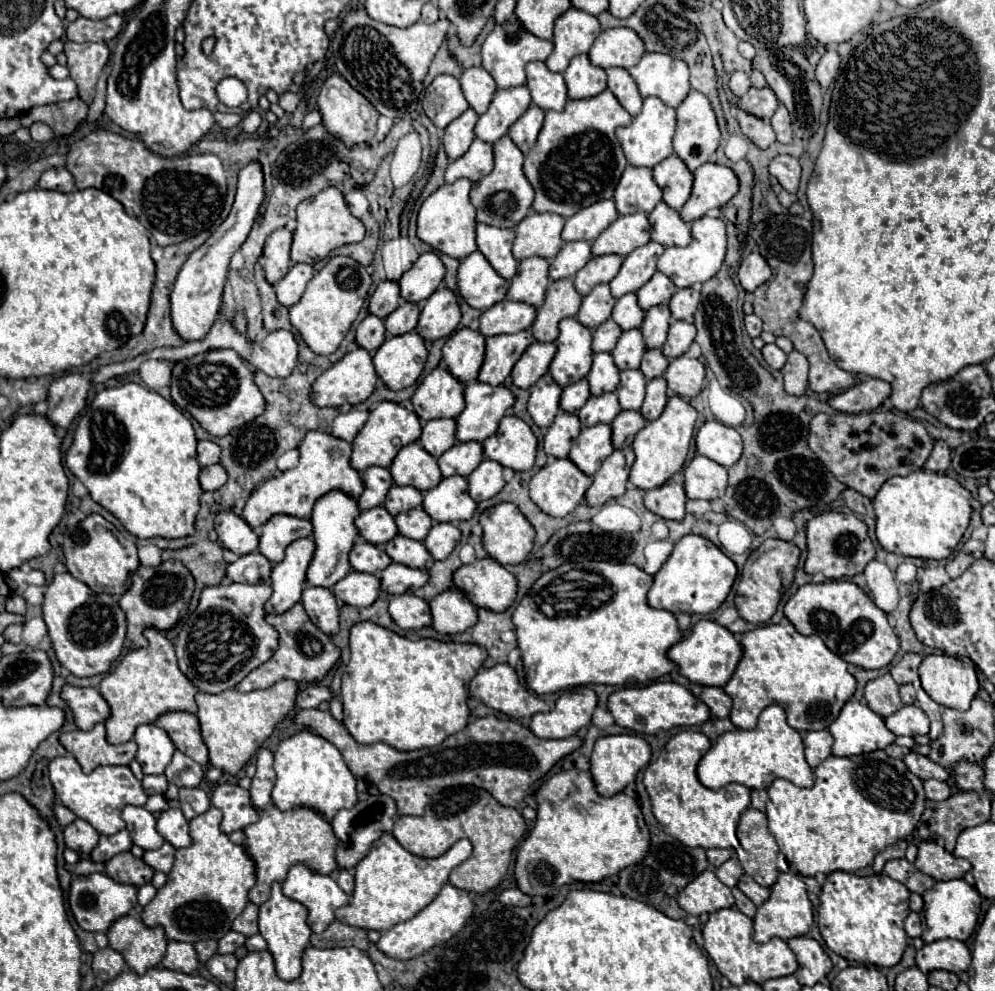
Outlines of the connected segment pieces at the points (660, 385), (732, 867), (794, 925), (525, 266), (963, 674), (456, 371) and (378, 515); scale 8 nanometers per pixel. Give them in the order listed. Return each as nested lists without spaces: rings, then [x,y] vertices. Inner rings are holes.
[[[663,376],[647,382],[647,396],[645,396],[645,402],[641,406],[641,414],[645,416],[645,420],[655,420],[657,416],[661,416],[661,412],[667,404],[665,390],[667,390],[667,384],[665,384]]]
[[[733,856],[733,858],[729,858],[727,862],[723,862],[723,864],[715,870],[715,874],[717,874],[717,878],[719,878],[725,886],[733,888],[733,886],[739,882],[739,878],[743,876],[743,868],[741,868],[739,860]]]
[[[781,874],[771,888],[771,896],[757,908],[753,918],[755,922],[755,940],[769,942],[771,938],[789,940],[795,936],[805,936],[813,924],[813,904],[807,896],[807,886],[799,874]]]
[[[531,256],[519,262],[517,274],[511,280],[507,300],[521,300],[541,308],[549,286],[549,262],[541,256]]]
[[[929,654],[919,668],[925,692],[937,704],[953,710],[967,710],[979,690],[975,664],[969,658],[951,658],[945,654]]]
[[[461,328],[453,332],[443,346],[443,362],[461,382],[471,382],[479,376],[483,356],[485,336],[479,330]]]
[[[375,506],[371,510],[363,510],[357,516],[355,524],[359,528],[359,534],[377,546],[387,544],[399,532],[395,518],[385,510],[385,506]]]

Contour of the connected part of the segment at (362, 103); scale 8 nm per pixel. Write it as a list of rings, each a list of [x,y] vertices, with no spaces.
[[[333,74],[325,80],[325,84],[319,92],[319,98],[317,98],[317,106],[319,106],[319,112],[323,114],[325,128],[329,128],[329,132],[333,132],[337,138],[345,140],[345,144],[349,144],[349,146],[365,144],[365,142],[371,142],[375,138],[379,112],[341,74]]]

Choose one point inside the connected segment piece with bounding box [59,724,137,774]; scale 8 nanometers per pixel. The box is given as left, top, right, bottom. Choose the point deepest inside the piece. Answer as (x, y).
(91, 749)

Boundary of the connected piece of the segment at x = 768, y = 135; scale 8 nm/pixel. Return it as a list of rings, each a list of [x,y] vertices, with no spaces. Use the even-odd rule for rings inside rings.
[[[735,106],[735,112],[737,112],[737,120],[739,120],[739,126],[741,126],[741,132],[747,138],[751,138],[759,148],[767,148],[769,144],[775,142],[775,132],[773,132],[769,122],[745,112],[739,106]]]

